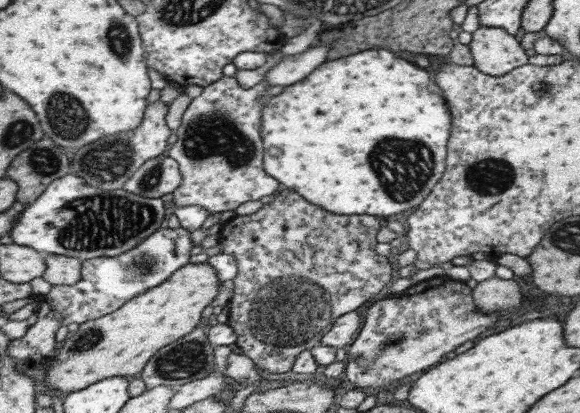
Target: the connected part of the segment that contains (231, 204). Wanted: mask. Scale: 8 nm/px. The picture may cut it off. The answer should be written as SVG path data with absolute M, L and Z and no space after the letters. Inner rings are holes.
M220 77L220 80L212 82L210 85L206 85L202 89L202 93L198 97L194 97L190 104L184 110L180 121L180 126L173 131L173 138L169 143L169 146L164 153L166 156L171 157L173 160L177 161L178 169L181 175L181 182L174 192L172 193L174 207L188 207L188 205L196 205L200 208L204 208L210 214L219 215L222 211L233 211L240 204L246 203L247 201L257 201L261 197L266 197L271 194L276 194L276 189L278 189L278 183L274 181L273 177L270 177L264 170L262 165L262 156L264 149L262 149L262 140L260 139L260 119L261 119L261 105L260 98L267 93L267 82L265 77L256 83L250 89L242 89L236 83L232 77Z

